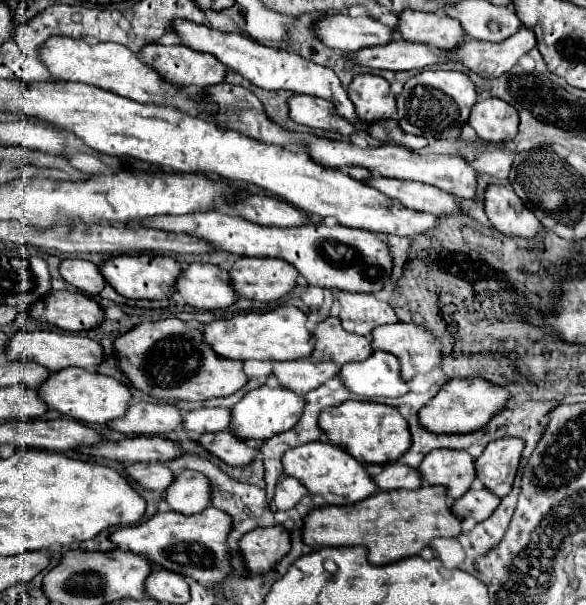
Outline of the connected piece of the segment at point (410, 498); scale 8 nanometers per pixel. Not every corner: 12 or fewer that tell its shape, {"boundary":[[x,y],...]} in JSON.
{"boundary":[[442,487],[376,491],[304,517],[310,547],[372,565],[462,533]]}

